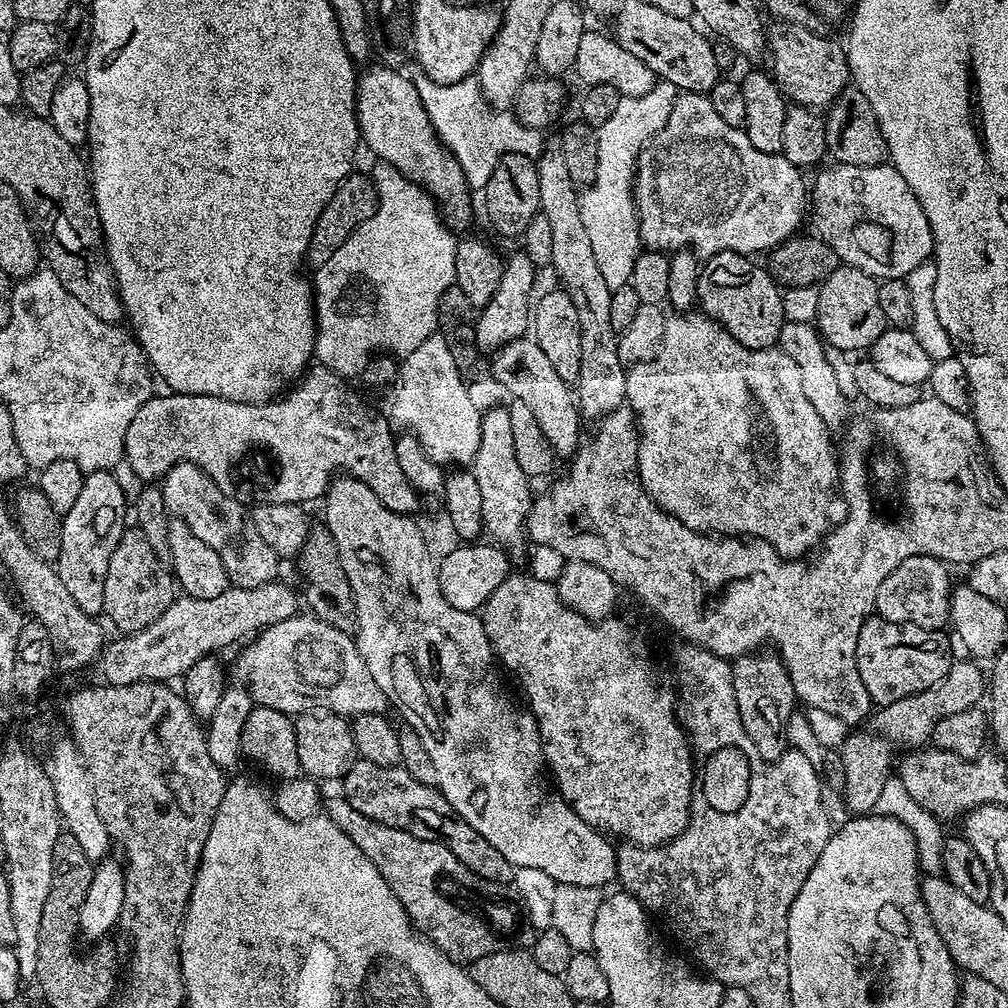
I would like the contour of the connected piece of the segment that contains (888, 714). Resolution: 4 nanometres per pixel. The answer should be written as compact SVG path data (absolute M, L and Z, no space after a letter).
M957 659L948 668L948 673L930 690L922 690L913 696L898 698L898 702L890 702L877 707L867 721L865 732L852 730L844 740L844 745L838 748L842 758L842 766L846 766L846 782L842 793L843 800L852 814L868 814L873 811L878 802L878 794L886 783L888 776L893 775L892 751L895 748L914 750L931 741L934 726L942 722L950 714L958 714L967 708L975 708L986 696L986 672L971 659Z

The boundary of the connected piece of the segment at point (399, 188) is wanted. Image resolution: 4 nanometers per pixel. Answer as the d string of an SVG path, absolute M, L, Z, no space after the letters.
M380 162L370 172L376 186L377 212L360 224L314 275L314 311L316 314L316 346L314 356L323 367L342 377L358 377L377 354L403 358L422 346L437 331L438 298L442 290L456 283L454 254L457 237L442 219L438 205L420 185L409 180L394 166Z

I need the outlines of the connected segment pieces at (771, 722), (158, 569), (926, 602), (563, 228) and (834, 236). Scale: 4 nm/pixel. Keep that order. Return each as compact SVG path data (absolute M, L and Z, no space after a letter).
M757 650L746 656L735 657L731 661L732 685L738 702L738 714L746 730L749 741L754 742L754 753L769 762L779 760L786 750L788 719L794 711L792 683L788 669L779 655L772 656L768 650Z
M137 528L125 529L111 555L110 565L107 566L103 598L105 617L110 618L119 633L140 632L172 605L176 599L174 590L176 591L175 577L167 565L158 560L146 536Z
M911 556L900 563L878 586L874 601L875 615L892 624L913 624L923 628L943 629L949 623L952 610L954 581L948 577L949 569L943 560L932 556Z
M545 150L538 157L536 169L538 170L539 212L546 214L546 218L550 221L552 245L554 245L550 268L551 271L556 271L557 278L564 283L561 284L563 291L570 294L570 298L578 310L578 326L582 334L582 366L578 366L578 379L574 385L576 403L581 417L601 418L625 403L626 365L618 358L618 346L616 345L618 334L614 330L614 326L610 326L612 290L606 286L606 281L602 278L601 271L598 270L597 261L590 248L589 235L586 234L585 223L582 222L583 217L579 209L580 192L566 170L566 158L562 158L562 154L558 150L552 150L552 152Z
M833 163L810 188L810 212L816 215L816 228L820 239L826 241L838 254L838 258L849 268L862 270L877 281L903 281L918 266L929 263L934 252L930 222L914 198L914 190L906 186L906 178L898 174L891 163L878 166L850 166Z

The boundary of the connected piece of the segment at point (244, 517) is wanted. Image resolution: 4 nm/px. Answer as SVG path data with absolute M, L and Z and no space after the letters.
M175 464L162 477L164 501L169 513L175 519L186 522L210 550L222 558L222 566L226 566L229 585L238 588L257 588L263 584L271 584L277 579L276 564L278 558L262 534L258 534L258 526L254 526L249 509L234 498L222 494L218 486L196 464Z

